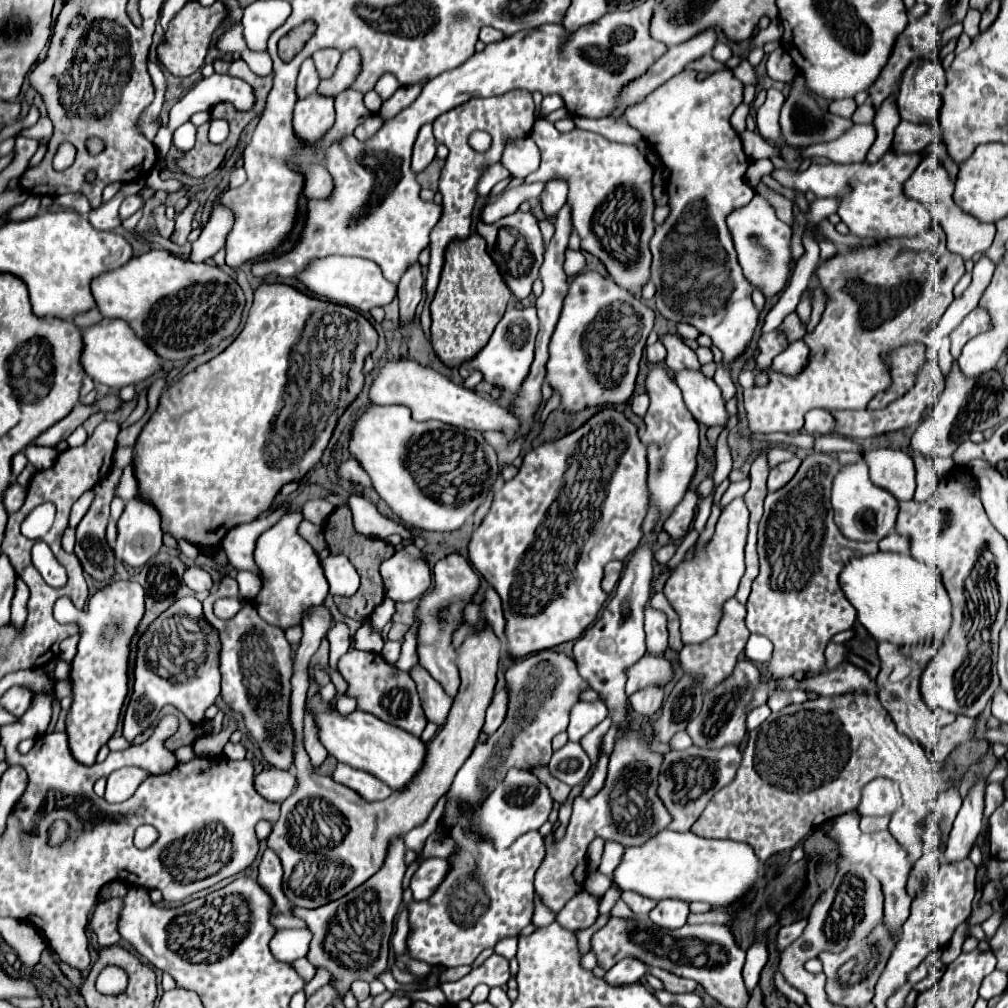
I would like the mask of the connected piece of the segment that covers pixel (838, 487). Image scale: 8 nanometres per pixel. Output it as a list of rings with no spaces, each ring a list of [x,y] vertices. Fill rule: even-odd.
[[[865,461],[847,465],[837,473],[833,481],[831,505],[835,511],[835,523],[839,531],[851,541],[875,541],[875,543],[881,541],[895,529],[895,519],[899,513],[895,497],[891,497],[891,493],[869,481],[869,471]]]

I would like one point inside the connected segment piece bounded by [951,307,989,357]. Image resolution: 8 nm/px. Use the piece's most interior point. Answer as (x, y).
(977, 321)

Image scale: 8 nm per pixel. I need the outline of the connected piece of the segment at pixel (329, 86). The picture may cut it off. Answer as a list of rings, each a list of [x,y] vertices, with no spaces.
[[[349,49],[343,53],[335,73],[329,79],[323,79],[317,87],[319,93],[323,95],[339,95],[341,91],[349,89],[355,83],[355,77],[359,75],[359,65],[361,65],[361,57],[357,49]]]

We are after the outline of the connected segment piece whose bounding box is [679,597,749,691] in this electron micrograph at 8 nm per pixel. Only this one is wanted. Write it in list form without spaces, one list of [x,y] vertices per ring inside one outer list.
[[[731,597],[727,603],[723,603],[723,617],[717,625],[717,633],[697,645],[685,645],[679,651],[679,659],[683,663],[683,671],[693,673],[693,675],[701,675],[703,683],[705,683],[705,691],[713,689],[719,681],[723,681],[731,671],[733,665],[737,661],[737,657],[741,655],[747,639],[749,639],[749,631],[745,627],[745,605],[737,601],[737,597]]]

